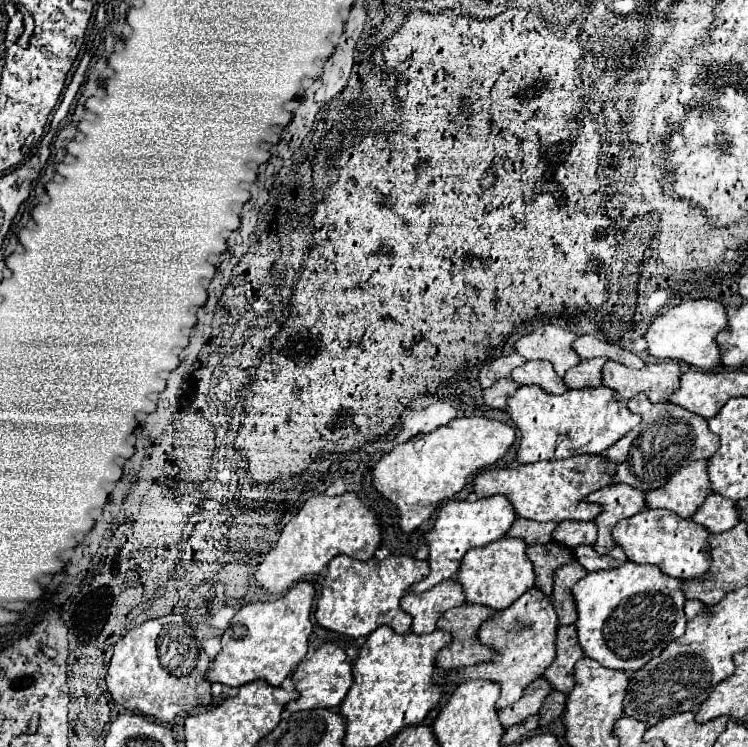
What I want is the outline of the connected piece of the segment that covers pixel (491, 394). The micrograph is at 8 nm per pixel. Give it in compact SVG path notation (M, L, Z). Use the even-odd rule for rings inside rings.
M501 378L497 384L493 384L491 388L485 390L485 402L491 408L505 408L507 406L507 398L517 390L517 382L513 382L511 378Z

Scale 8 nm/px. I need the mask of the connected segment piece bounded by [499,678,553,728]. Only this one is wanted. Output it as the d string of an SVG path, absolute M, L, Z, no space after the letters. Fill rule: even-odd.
M537 678L529 690L525 690L523 698L517 700L515 704L499 710L499 718L501 718L501 724L505 728L513 726L513 724L519 724L523 722L525 718L529 718L531 714L537 714L541 704L545 702L545 698L553 692L553 688L549 686L549 682L545 678Z

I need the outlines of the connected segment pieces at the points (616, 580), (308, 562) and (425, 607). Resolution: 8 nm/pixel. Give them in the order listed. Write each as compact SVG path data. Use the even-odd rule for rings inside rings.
M625 562L611 570L589 572L573 586L579 614L575 626L585 656L615 670L635 672L643 668L685 632L683 584L683 578L671 578L655 564Z
M345 492L341 496L315 494L283 526L279 540L257 566L255 580L273 594L287 592L303 576L319 574L329 564L329 560L339 554L347 554L359 560L373 558L375 550L381 546L381 536L383 528L379 516L355 492Z
M445 580L435 588L415 594L407 592L401 600L401 608L413 616L411 630L415 634L429 634L437 628L437 620L455 606L465 602L465 590L457 580Z

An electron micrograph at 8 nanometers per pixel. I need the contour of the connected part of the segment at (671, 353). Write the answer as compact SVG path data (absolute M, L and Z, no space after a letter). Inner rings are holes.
M711 298L687 300L677 308L671 308L667 314L661 314L649 326L645 340L647 350L655 358L671 358L677 362L685 362L689 366L697 366L699 370L711 370L721 364L721 350L715 340L719 332L727 328L727 310L721 302Z

